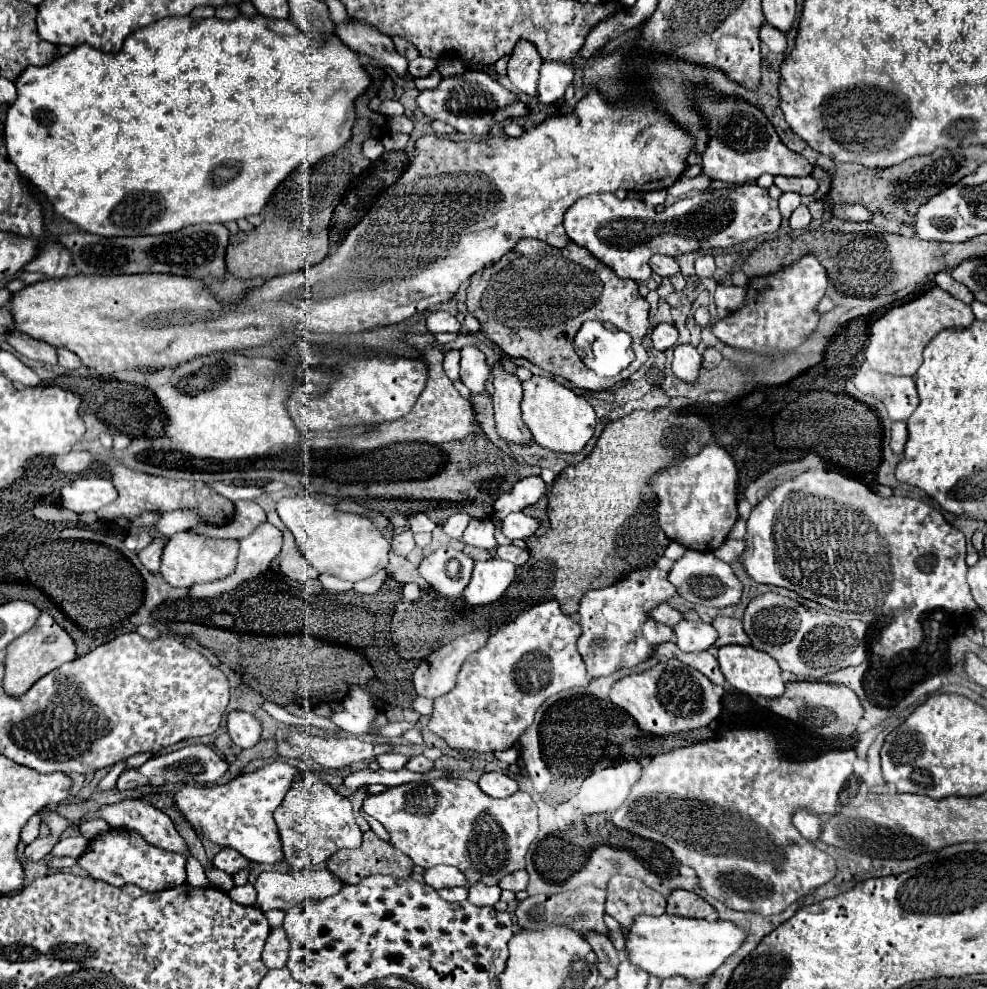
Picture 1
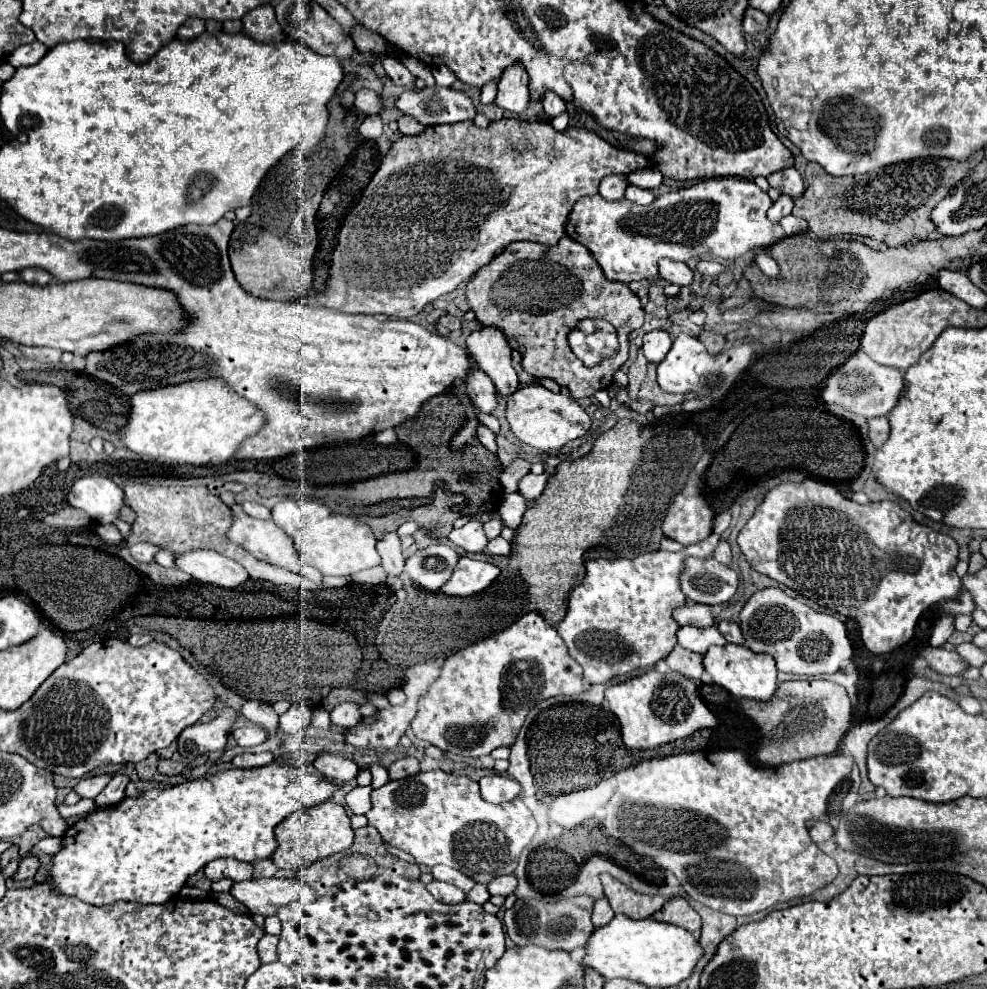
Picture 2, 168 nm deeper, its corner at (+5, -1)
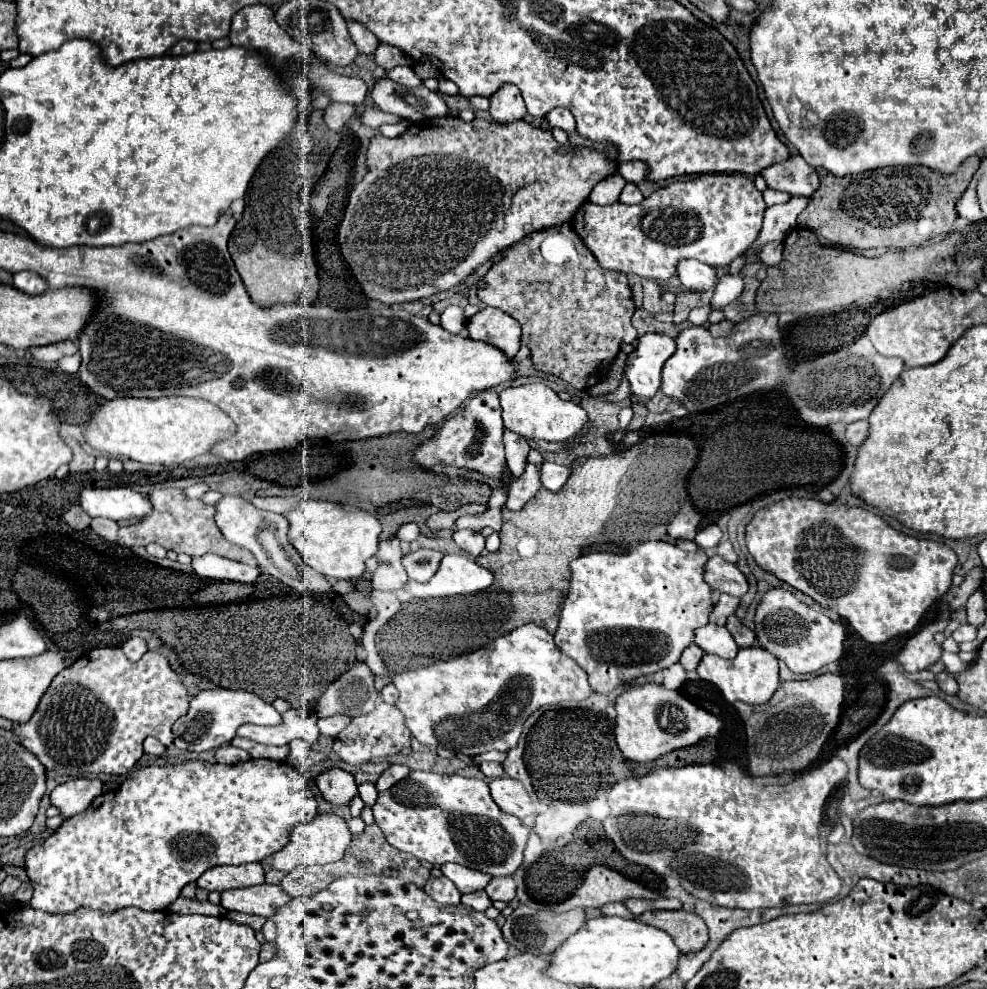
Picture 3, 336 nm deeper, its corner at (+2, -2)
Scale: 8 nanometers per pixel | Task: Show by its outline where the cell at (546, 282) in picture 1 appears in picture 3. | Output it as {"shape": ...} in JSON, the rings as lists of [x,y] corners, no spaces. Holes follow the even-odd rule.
{"shape":[[[571,224],[533,232],[509,246],[503,252],[503,258],[495,262],[479,282],[477,296],[483,304],[515,316],[521,324],[521,342],[529,346],[533,364],[543,372],[559,376],[577,390],[587,390],[599,382],[599,378],[605,380],[621,344],[637,338],[637,330],[631,324],[635,302],[631,298],[627,276],[623,272],[603,268]]]}

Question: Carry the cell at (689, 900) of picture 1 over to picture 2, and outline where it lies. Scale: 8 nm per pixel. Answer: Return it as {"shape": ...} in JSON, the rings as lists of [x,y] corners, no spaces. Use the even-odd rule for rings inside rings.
{"shape":[[[672,897],[670,901],[666,901],[666,905],[660,911],[656,911],[656,915],[652,915],[652,919],[674,923],[688,931],[700,931],[702,927],[700,915],[688,905],[684,897]]]}

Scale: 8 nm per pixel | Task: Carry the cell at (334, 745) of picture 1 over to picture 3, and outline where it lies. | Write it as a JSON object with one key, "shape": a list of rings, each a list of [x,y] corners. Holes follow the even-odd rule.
{"shape":[[[339,768],[327,770],[315,778],[315,784],[321,796],[331,802],[333,806],[349,806],[351,800],[357,796],[355,778]]]}

